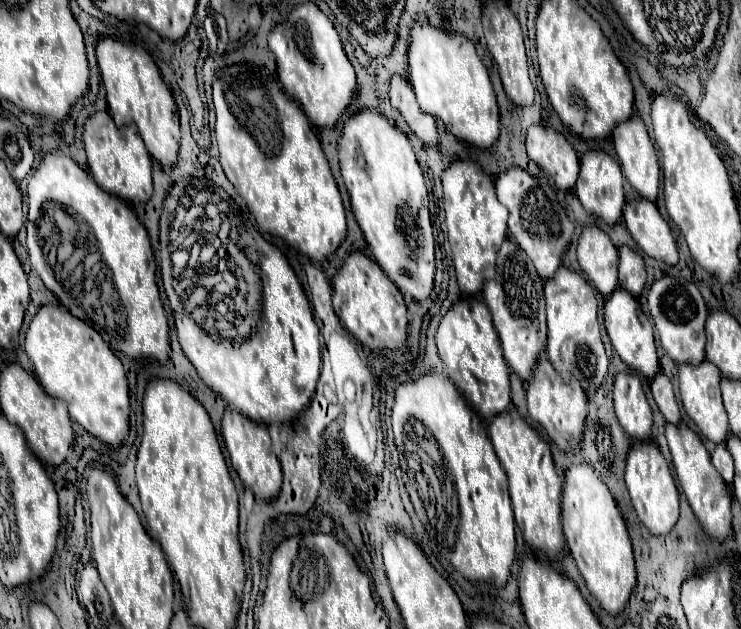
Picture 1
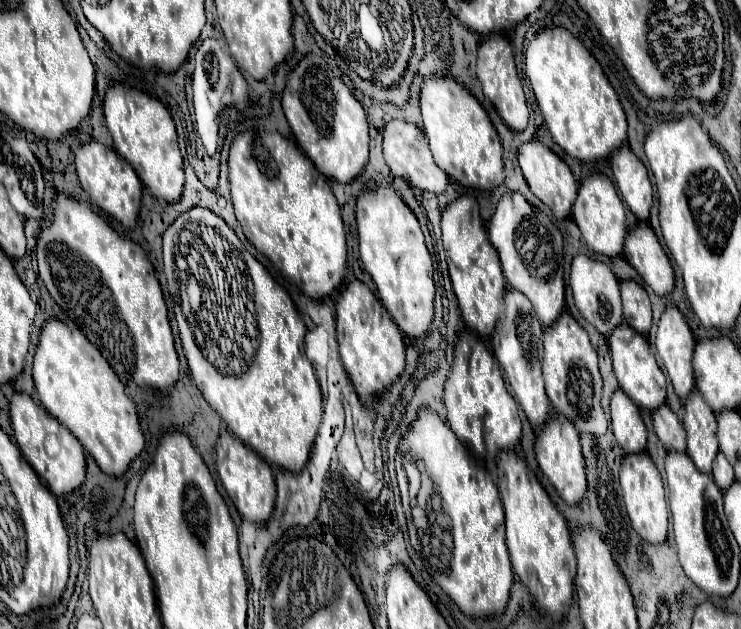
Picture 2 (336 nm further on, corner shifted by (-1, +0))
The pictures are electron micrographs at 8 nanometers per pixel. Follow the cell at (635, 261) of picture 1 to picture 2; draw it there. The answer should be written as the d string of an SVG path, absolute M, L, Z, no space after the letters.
M624 280L620 288L622 288L622 308L626 324L634 328L638 334L646 336L652 324L652 310L646 290L634 280Z

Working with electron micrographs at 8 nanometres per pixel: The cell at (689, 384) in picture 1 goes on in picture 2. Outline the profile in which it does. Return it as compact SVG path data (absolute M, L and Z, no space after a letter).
M696 388L684 402L682 422L688 436L686 454L692 458L692 462L700 472L712 472L712 462L718 454L716 416Z

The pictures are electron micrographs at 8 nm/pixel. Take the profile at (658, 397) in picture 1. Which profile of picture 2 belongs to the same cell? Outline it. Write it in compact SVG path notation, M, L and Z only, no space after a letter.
M664 404L656 412L652 412L652 418L654 418L654 432L664 444L664 448L686 452L686 432L676 414Z

